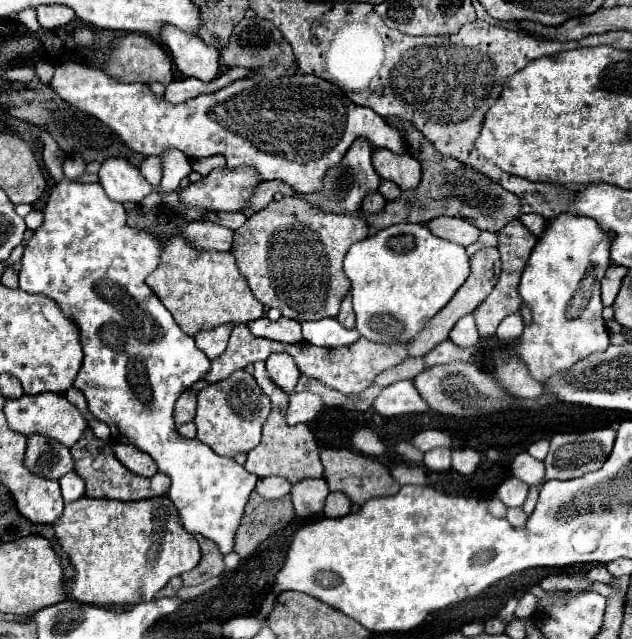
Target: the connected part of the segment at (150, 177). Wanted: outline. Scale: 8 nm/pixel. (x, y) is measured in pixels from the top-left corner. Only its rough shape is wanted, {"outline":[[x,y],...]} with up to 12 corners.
{"outline":[[147,157],[141,173],[151,185],[163,175],[161,157]]}

